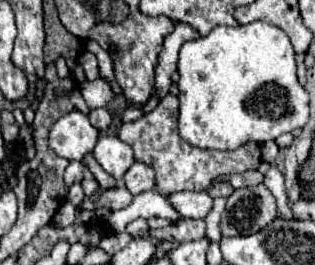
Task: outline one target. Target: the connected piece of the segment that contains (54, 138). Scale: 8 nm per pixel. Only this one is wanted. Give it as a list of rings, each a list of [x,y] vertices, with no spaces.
[[[79,111],[63,115],[49,133],[51,149],[69,161],[83,161],[97,145],[97,139],[99,131],[91,125],[89,117]]]

